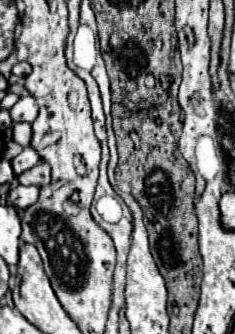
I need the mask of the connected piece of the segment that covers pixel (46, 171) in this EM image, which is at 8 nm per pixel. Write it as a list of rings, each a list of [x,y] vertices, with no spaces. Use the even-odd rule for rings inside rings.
[[[46,162],[36,164],[34,168],[26,170],[24,174],[18,174],[20,184],[34,184],[34,186],[46,186],[50,182],[50,166]]]

